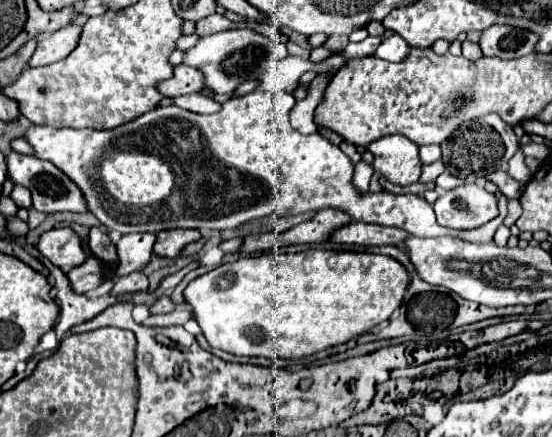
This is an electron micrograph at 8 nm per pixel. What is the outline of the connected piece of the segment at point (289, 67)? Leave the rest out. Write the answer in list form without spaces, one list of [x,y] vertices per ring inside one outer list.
[[[288,41],[288,42],[287,42],[287,43],[286,43],[286,45],[288,45],[288,46],[286,46],[286,47],[287,47],[287,50],[288,50],[288,56],[287,56],[287,57],[286,57],[286,58],[284,58],[284,59],[282,59],[282,60],[281,60],[281,61],[280,61],[280,62],[279,62],[279,63],[277,63],[277,64],[274,64],[274,65],[272,65],[272,66],[271,66],[271,68],[269,68],[269,70],[267,70],[267,72],[265,72],[265,74],[263,74],[263,76],[259,76],[259,78],[258,78],[258,81],[259,81],[259,86],[258,86],[258,87],[257,87],[257,88],[256,88],[256,89],[255,89],[255,90],[254,90],[254,91],[253,91],[253,92],[251,92],[251,93],[249,93],[249,94],[245,94],[245,96],[241,96],[241,98],[231,98],[231,100],[227,100],[227,102],[225,102],[225,104],[223,104],[223,106],[221,106],[221,110],[219,110],[219,112],[215,112],[215,114],[209,114],[209,116],[203,116],[203,114],[193,114],[193,112],[187,112],[187,110],[181,110],[181,108],[175,108],[175,106],[173,106],[173,104],[171,104],[171,106],[167,106],[167,108],[161,108],[161,106],[159,106],[159,108],[155,108],[155,110],[151,110],[151,112],[147,112],[147,114],[143,114],[143,116],[139,116],[139,118],[137,118],[137,120],[131,120],[131,122],[129,122],[129,124],[121,124],[121,126],[117,126],[117,128],[111,128],[111,130],[93,130],[93,128],[83,128],[83,130],[75,130],[75,128],[55,128],[55,126],[47,126],[47,124],[33,124],[33,126],[29,126],[29,128],[27,128],[27,132],[25,132],[25,136],[23,136],[23,138],[25,138],[25,140],[27,140],[27,142],[29,142],[29,144],[31,144],[31,148],[33,148],[33,154],[35,154],[35,156],[37,156],[37,158],[41,158],[41,160],[49,160],[49,162],[51,162],[51,164],[55,164],[55,166],[57,166],[57,168],[59,168],[59,170],[61,170],[61,172],[63,172],[63,174],[65,174],[65,176],[67,176],[67,178],[69,178],[69,180],[71,180],[71,182],[75,182],[75,184],[77,184],[77,186],[79,186],[79,190],[81,190],[81,194],[83,194],[83,198],[85,198],[85,204],[87,204],[87,210],[89,210],[89,212],[91,212],[91,214],[95,214],[95,216],[97,216],[97,220],[99,220],[99,222],[101,222],[101,224],[105,224],[105,226],[107,226],[107,228],[109,228],[109,230],[117,230],[117,232],[121,232],[121,234],[131,234],[131,232],[161,232],[161,230],[169,230],[169,228],[195,228],[195,230],[213,230],[213,228],[215,228],[215,230],[225,230],[225,228],[237,228],[237,226],[239,226],[239,224],[245,224],[245,222],[249,222],[249,220],[253,220],[253,218],[261,218],[261,216],[267,216],[267,214],[273,214],[273,212],[283,212],[283,214],[285,214],[285,216],[289,216],[289,214],[301,214],[301,212],[307,212],[307,210],[311,210],[311,212],[317,212],[317,210],[321,210],[321,208],[329,208],[329,206],[333,206],[333,208],[339,208],[339,210],[345,210],[345,212],[347,212],[347,214],[349,214],[349,216],[351,216],[351,218],[353,218],[353,220],[361,220],[361,222],[369,222],[369,224],[381,224],[381,226],[395,226],[395,228],[401,228],[401,230],[405,230],[405,232],[409,232],[409,234],[411,234],[411,236],[421,236],[421,238],[435,238],[435,236],[445,236],[445,234],[453,234],[453,236],[459,236],[459,238],[463,238],[463,240],[471,240],[471,242],[493,242],[493,234],[495,234],[495,230],[497,230],[497,226],[499,226],[499,224],[503,224],[503,220],[504,220],[504,219],[505,219],[505,216],[506,216],[506,215],[507,215],[507,202],[508,202],[508,199],[507,199],[507,198],[506,198],[506,197],[505,197],[505,196],[504,196],[504,195],[502,195],[502,196],[501,196],[501,197],[500,197],[500,199],[499,199],[499,201],[498,201],[498,207],[499,207],[499,215],[498,215],[498,216],[497,216],[497,218],[495,218],[495,220],[491,220],[491,222],[487,222],[487,224],[483,224],[483,226],[479,226],[479,228],[473,228],[473,230],[467,230],[467,232],[453,232],[453,230],[451,230],[451,228],[443,228],[443,226],[439,226],[439,224],[437,224],[437,220],[435,220],[435,214],[433,214],[433,208],[431,208],[431,204],[429,204],[429,202],[427,202],[427,200],[425,200],[425,198],[423,198],[423,196],[417,196],[417,194],[399,194],[399,196],[397,196],[397,194],[391,194],[391,192],[379,192],[379,194],[371,194],[371,192],[367,192],[367,194],[357,194],[357,192],[355,192],[355,188],[353,188],[353,184],[351,184],[351,176],[353,176],[353,164],[351,164],[351,160],[349,160],[349,158],[347,158],[347,156],[345,156],[345,154],[343,154],[343,152],[341,152],[341,150],[339,150],[339,146],[335,146],[335,144],[331,144],[331,142],[329,142],[329,140],[327,140],[327,138],[323,138],[323,136],[321,136],[321,134],[319,134],[319,132],[315,132],[315,134],[309,134],[309,136],[305,136],[305,134],[301,134],[301,132],[297,132],[297,130],[295,130],[295,128],[291,128],[291,124],[289,124],[289,120],[279,120],[279,118],[277,118],[277,116],[275,116],[275,112],[271,112],[271,110],[273,110],[273,106],[270,106],[270,104],[271,104],[271,101],[272,101],[272,98],[273,98],[273,94],[274,94],[274,93],[275,93],[275,94],[276,94],[276,93],[277,93],[277,92],[282,92],[282,91],[284,91],[284,92],[287,92],[287,94],[291,94],[291,95],[292,95],[292,93],[293,93],[293,90],[294,90],[294,89],[295,89],[295,88],[293,88],[293,87],[296,87],[296,86],[297,86],[297,85],[300,85],[300,84],[299,84],[299,78],[301,78],[301,76],[303,76],[303,74],[306,74],[306,73],[307,73],[307,72],[309,72],[309,71],[312,71],[312,72],[315,72],[315,70],[311,70],[311,66],[313,66],[313,64],[321,64],[321,62],[319,62],[319,63],[312,63],[312,62],[311,62],[311,61],[310,61],[310,60],[309,60],[309,56],[310,56],[310,52],[311,52],[311,51],[310,51],[310,50],[308,50],[308,49],[305,49],[305,48],[302,48],[302,47],[300,47],[300,46],[298,46],[298,45],[296,45],[296,44],[294,44],[294,43],[293,43],[293,42],[291,42],[291,41]]]

